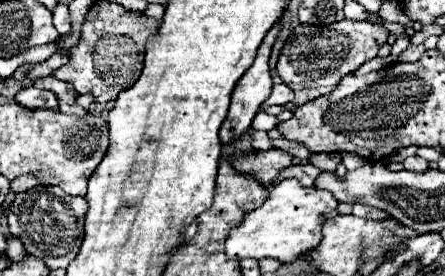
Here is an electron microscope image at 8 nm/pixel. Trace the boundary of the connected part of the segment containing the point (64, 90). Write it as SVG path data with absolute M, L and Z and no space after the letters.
M41 77L41 79L35 79L33 85L35 85L37 89L49 89L51 93L55 93L55 97L59 99L61 112L67 113L67 115L72 114L79 116L83 116L87 113L85 109L77 105L79 93L73 91L67 83L59 81L59 79L55 79L55 77Z

